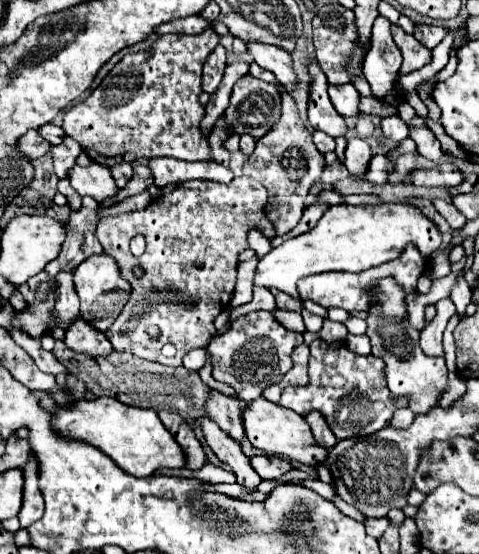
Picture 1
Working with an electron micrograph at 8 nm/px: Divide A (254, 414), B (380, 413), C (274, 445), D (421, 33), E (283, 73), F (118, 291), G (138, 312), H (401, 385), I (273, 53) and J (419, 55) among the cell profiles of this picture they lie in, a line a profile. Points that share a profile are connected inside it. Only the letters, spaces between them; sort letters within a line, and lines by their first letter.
A C
B
D
E I
F
G
H
J

